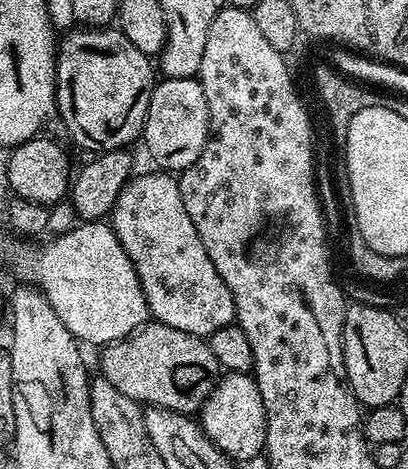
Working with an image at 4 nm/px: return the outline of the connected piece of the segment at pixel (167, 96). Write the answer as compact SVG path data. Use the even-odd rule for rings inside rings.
M162 77L151 92L151 104L147 104L147 120L143 131L145 150L153 157L154 167L165 172L180 172L191 168L195 160L203 152L209 139L209 109L207 96L203 96L203 88L197 78L166 78Z

